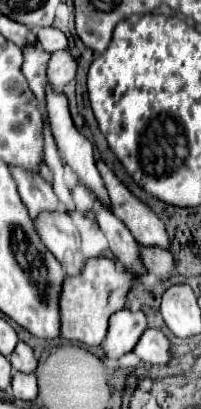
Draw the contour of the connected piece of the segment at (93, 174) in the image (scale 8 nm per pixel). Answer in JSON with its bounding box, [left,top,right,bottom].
[46,88,108,204]

